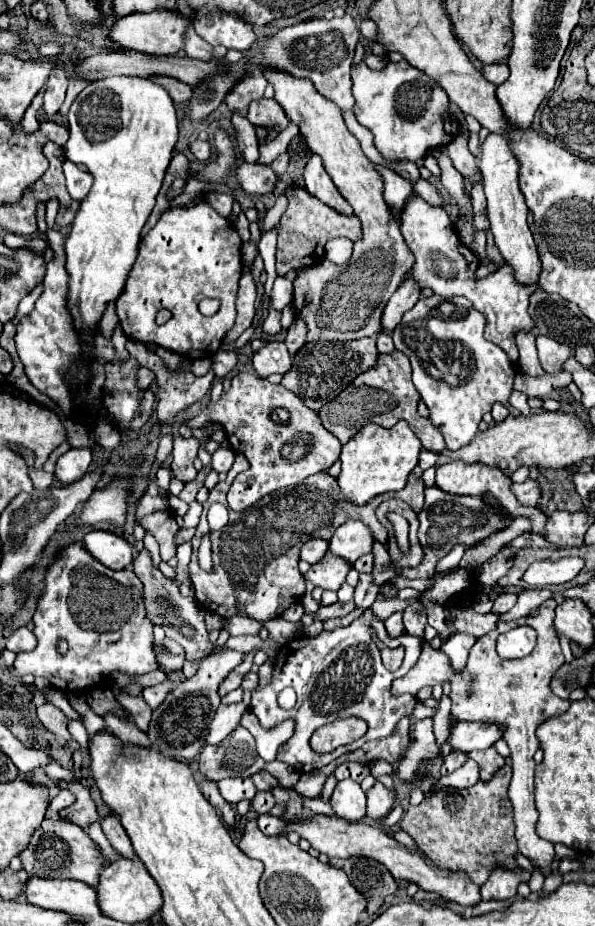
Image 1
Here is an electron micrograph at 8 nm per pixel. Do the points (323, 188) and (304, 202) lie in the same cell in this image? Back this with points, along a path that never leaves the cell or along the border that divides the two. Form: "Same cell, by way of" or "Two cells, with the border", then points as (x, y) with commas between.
Two cells, with the border (306, 188), (312, 196), (321, 200), (330, 208), (336, 210), (336, 212), (344, 216), (354, 215)

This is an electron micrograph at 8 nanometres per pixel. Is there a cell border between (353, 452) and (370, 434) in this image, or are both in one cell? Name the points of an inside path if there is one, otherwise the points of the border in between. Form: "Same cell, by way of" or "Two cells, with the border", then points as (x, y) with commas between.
Same cell, by way of (363, 445)

